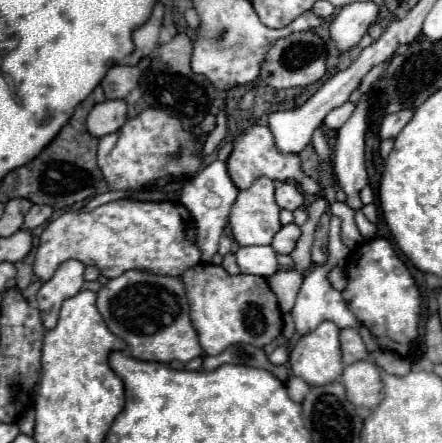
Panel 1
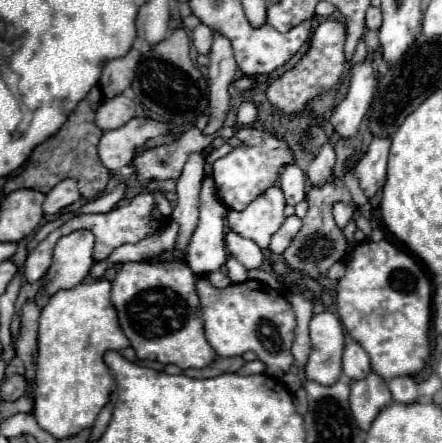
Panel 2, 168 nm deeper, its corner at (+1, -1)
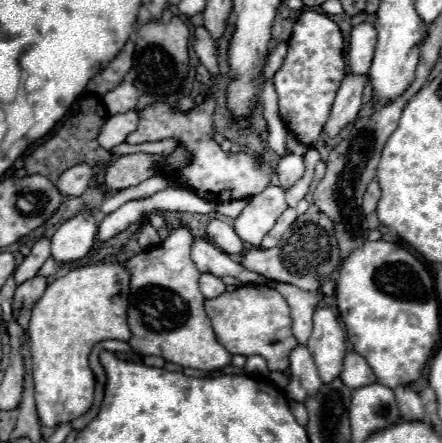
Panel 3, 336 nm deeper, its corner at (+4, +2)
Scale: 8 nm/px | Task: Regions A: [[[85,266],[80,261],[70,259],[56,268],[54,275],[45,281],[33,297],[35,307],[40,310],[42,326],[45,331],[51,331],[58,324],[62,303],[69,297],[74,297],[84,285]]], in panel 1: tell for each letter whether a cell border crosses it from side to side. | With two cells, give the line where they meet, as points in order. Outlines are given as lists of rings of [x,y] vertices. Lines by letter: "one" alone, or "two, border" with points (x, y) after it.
A: one

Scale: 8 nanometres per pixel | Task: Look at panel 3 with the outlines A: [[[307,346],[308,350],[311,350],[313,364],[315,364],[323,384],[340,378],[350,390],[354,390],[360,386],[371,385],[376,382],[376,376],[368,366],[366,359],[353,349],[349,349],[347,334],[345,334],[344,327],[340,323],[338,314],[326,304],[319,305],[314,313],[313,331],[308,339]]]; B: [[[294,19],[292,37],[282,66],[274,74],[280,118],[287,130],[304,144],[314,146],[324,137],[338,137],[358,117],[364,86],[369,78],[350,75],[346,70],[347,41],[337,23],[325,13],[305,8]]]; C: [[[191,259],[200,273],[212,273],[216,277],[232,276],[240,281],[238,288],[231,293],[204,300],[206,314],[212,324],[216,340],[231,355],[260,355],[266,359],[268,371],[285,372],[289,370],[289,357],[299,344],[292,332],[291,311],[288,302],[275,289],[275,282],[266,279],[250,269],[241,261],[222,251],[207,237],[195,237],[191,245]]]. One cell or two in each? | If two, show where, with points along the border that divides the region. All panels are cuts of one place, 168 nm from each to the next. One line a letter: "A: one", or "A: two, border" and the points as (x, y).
A: two, border (348, 348), (342, 360), (339, 377)
B: two, border (347, 73), (337, 89), (328, 117), (322, 125), (323, 134)
C: two, border (241, 284), (268, 284), (274, 288)

